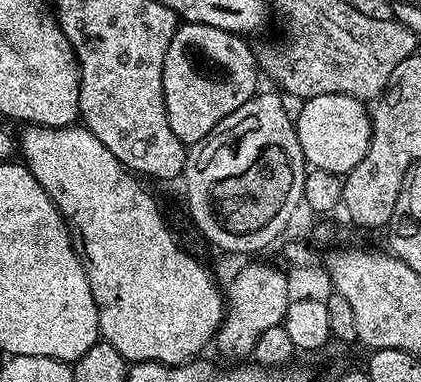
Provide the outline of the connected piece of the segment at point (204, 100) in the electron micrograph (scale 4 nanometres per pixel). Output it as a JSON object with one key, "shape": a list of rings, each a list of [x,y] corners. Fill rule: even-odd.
{"shape":[[[180,22],[163,62],[163,92],[169,129],[184,145],[198,145],[229,113],[241,109],[257,93],[261,72],[248,40],[234,31],[204,23]]]}

